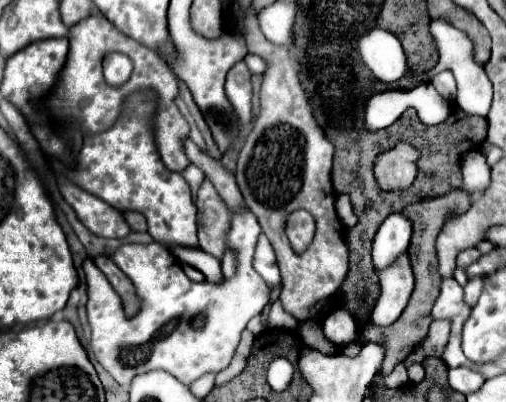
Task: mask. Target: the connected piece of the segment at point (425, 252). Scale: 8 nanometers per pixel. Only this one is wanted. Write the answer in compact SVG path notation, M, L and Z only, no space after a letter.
M455 188L451 192L447 192L445 196L439 196L439 198L425 198L425 200L419 200L417 204L413 206L407 206L403 210L403 214L407 218L411 218L413 222L413 238L411 238L411 246L409 246L409 252L411 252L411 264L415 268L415 292L407 304L407 308L403 310L403 314L399 316L399 320L387 328L379 328L379 326L373 326L371 322L367 322L367 328L361 328L359 332L359 338L357 342L361 344L367 344L367 342L379 342L387 348L387 356L381 364L381 370L387 374L391 372L399 362L403 362L411 350L415 348L415 344L419 344L419 340L423 340L427 336L427 330L429 330L429 324L431 324L431 308L439 296L439 290L441 290L441 276L437 272L437 252L435 252L435 238L437 234L441 232L443 224L461 214L461 212L467 212L467 208L471 206L471 196L467 190L463 188Z

